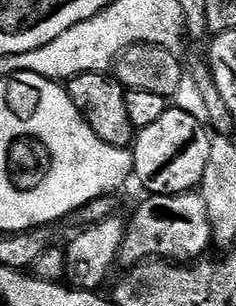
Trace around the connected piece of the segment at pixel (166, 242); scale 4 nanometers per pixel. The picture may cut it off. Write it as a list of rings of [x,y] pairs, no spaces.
[[[199,192],[175,193],[174,195],[145,196],[145,201],[136,209],[132,221],[127,222],[119,264],[124,267],[139,265],[149,259],[163,259],[173,263],[191,263],[201,260],[213,244],[210,215],[206,211],[206,203]]]

